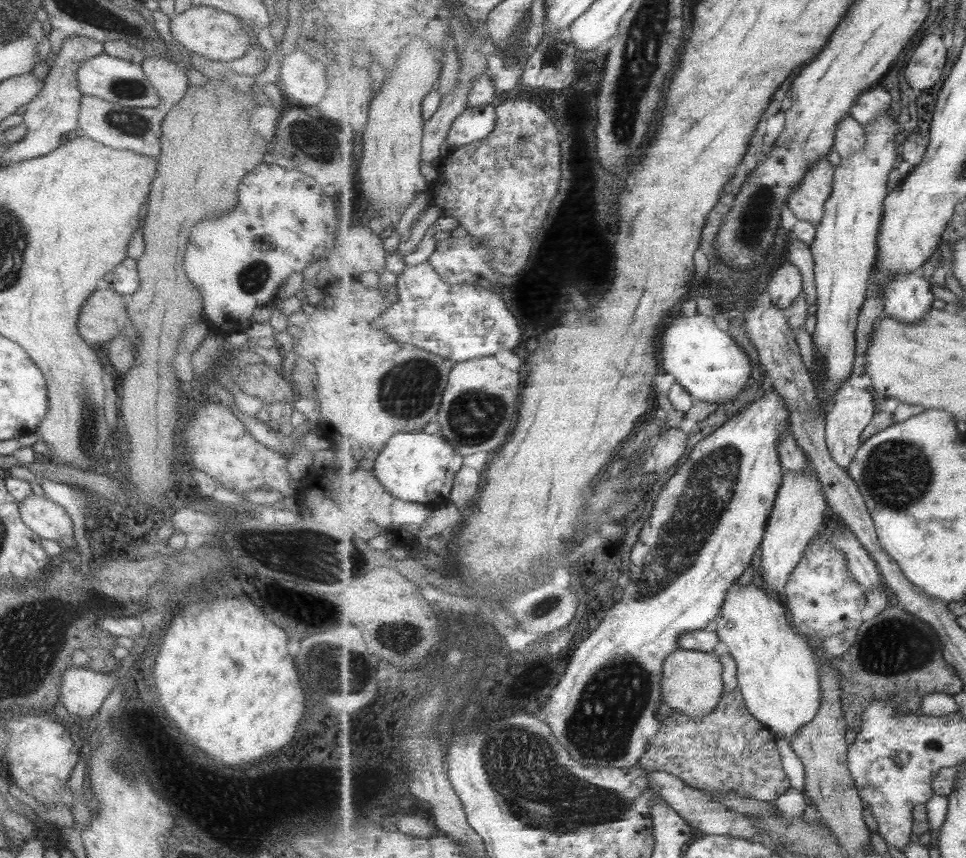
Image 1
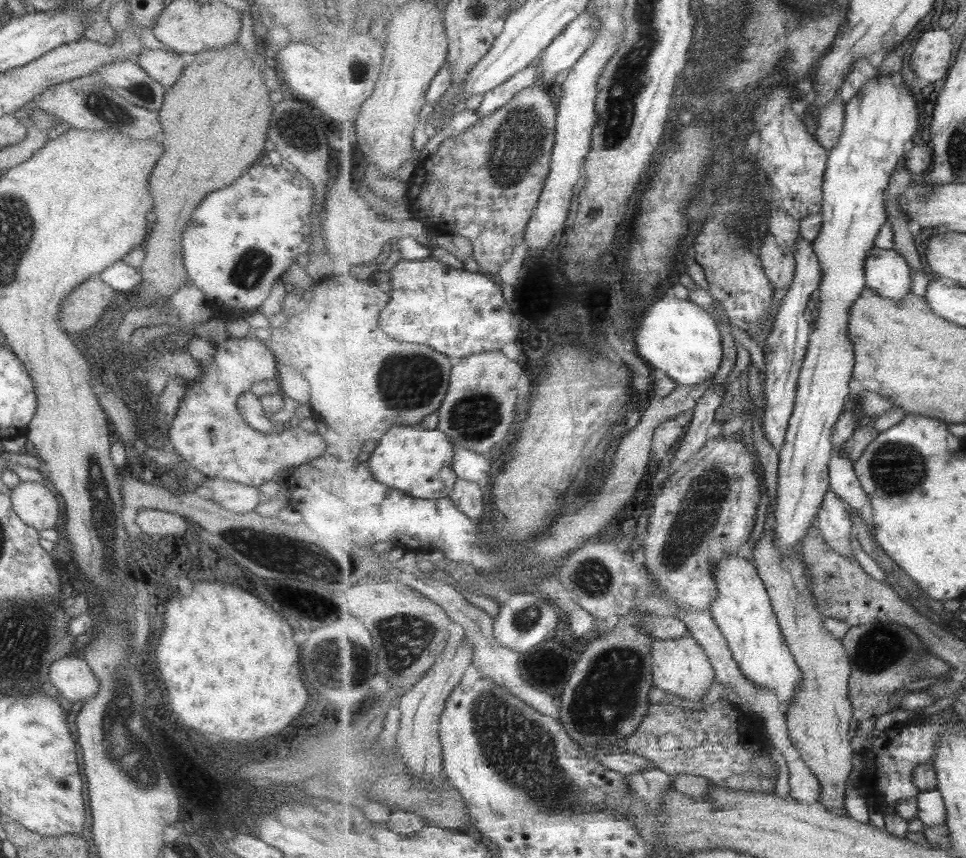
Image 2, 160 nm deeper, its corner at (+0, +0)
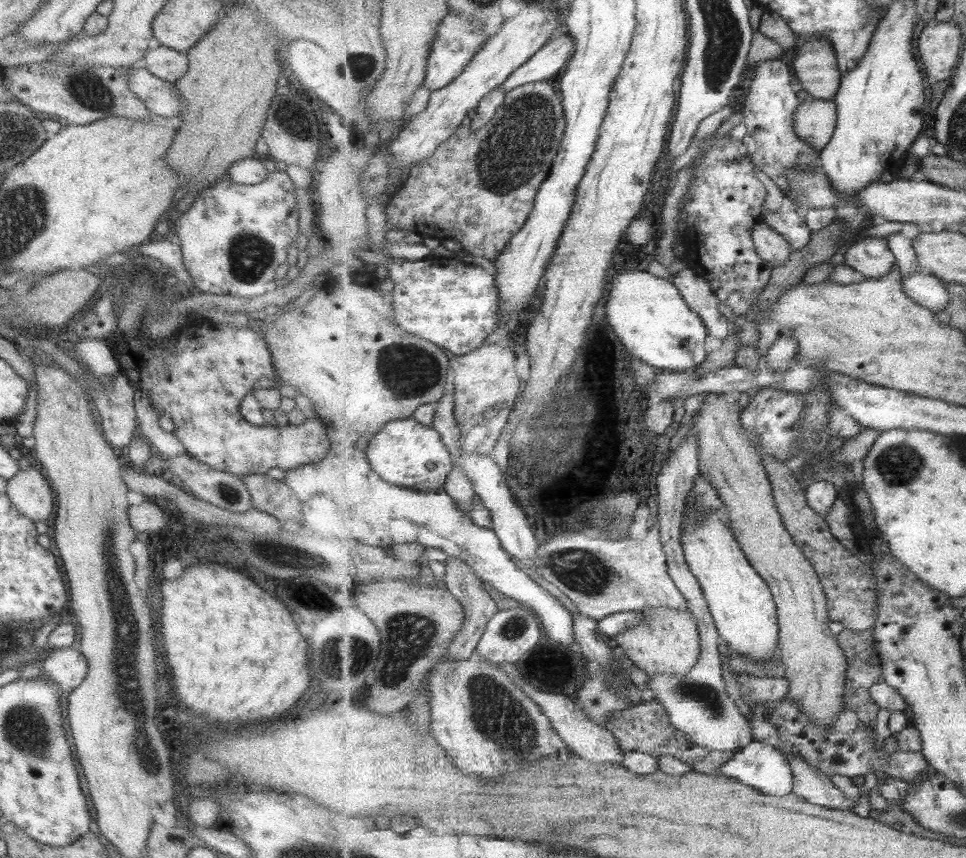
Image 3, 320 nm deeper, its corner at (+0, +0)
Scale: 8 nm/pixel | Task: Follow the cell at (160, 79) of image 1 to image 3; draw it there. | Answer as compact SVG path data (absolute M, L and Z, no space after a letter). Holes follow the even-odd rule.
M161 45L147 49L142 64L156 78L173 84L188 71L186 53L180 53Z

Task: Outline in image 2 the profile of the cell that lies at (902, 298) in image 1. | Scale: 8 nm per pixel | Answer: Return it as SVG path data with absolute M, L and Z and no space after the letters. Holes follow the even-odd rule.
M873 247L865 261L868 287L896 301L911 294L911 271L907 260L893 249Z

